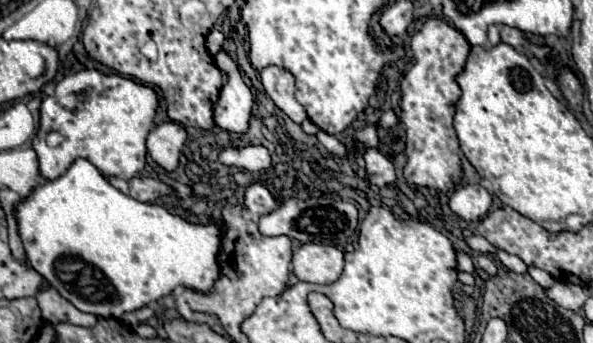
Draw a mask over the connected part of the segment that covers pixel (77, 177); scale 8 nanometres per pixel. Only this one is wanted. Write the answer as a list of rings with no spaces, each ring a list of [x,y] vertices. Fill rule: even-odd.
[[[77,158],[71,168],[51,180],[51,182],[45,182],[43,186],[35,188],[31,192],[31,196],[27,200],[23,200],[19,206],[17,206],[17,222],[19,222],[19,234],[21,234],[21,240],[23,240],[23,246],[25,246],[25,254],[27,254],[27,260],[29,264],[63,296],[67,298],[75,308],[79,308],[81,312],[89,312],[89,314],[95,314],[95,316],[101,316],[101,318],[119,318],[121,314],[125,312],[135,312],[139,308],[145,308],[149,302],[155,302],[167,294],[171,294],[179,284],[187,290],[193,290],[193,292],[201,292],[201,294],[209,294],[213,292],[215,288],[215,282],[219,280],[221,272],[219,272],[219,262],[217,262],[217,256],[219,256],[219,250],[221,250],[221,236],[223,236],[223,230],[221,230],[221,224],[215,222],[215,220],[209,220],[207,224],[193,224],[193,222],[187,222],[185,218],[181,216],[175,216],[171,214],[165,206],[159,206],[159,204],[145,204],[145,202],[139,202],[131,196],[125,196],[121,194],[117,188],[113,188],[103,176],[101,172],[89,162],[89,160],[83,160],[83,158]]]

